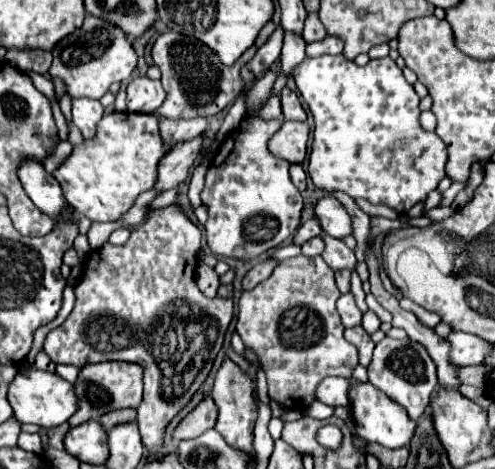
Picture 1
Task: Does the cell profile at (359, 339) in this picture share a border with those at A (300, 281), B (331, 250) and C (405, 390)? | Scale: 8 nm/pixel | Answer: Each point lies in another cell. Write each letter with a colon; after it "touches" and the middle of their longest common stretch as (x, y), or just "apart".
A: touches (351, 344)
B: apart
C: touches (372, 356)

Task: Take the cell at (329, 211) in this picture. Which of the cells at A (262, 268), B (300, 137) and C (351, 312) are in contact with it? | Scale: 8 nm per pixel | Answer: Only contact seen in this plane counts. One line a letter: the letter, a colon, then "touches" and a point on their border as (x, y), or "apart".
A: apart
B: apart
C: apart

